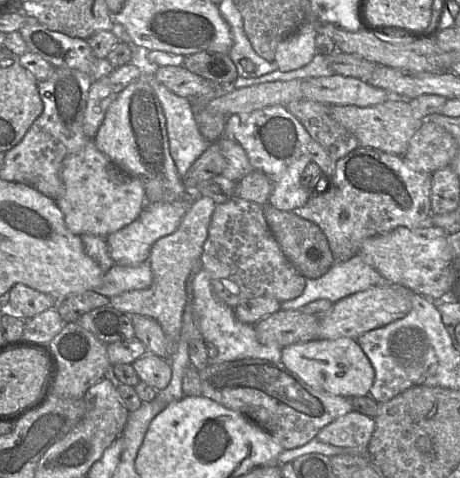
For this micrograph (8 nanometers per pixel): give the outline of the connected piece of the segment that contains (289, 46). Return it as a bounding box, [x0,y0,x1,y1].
[274,22,318,72]

